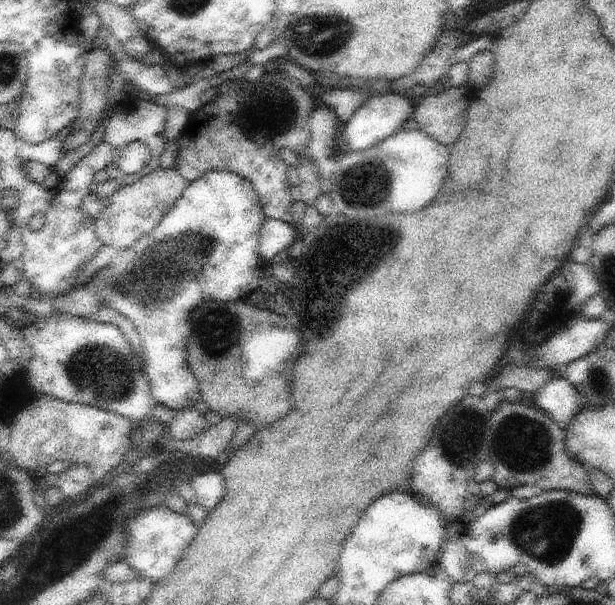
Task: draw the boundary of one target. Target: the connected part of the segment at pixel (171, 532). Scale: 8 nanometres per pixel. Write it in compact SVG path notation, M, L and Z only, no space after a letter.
M164 504L134 516L128 522L128 532L130 532L128 534L130 544L124 554L124 560L139 573L140 577L152 580L156 584L176 570L178 562L184 558L199 530L196 529L188 514L178 514Z

